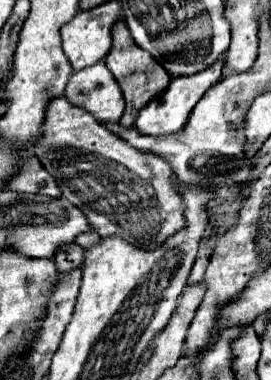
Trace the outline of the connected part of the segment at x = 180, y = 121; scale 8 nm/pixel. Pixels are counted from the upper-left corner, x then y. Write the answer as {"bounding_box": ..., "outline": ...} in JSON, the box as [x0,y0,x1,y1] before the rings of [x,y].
{"bounding_box":[135,56,225,138],"outline":[[[221,56],[203,74],[195,74],[193,78],[173,78],[171,86],[165,90],[165,94],[161,94],[161,98],[149,102],[149,106],[145,106],[145,110],[141,110],[141,114],[139,114],[139,118],[135,122],[135,128],[139,130],[139,134],[159,138],[159,136],[169,136],[169,134],[181,132],[185,128],[185,124],[187,124],[187,120],[189,120],[191,110],[195,108],[195,104],[203,98],[203,94],[209,88],[213,88],[221,80],[223,66],[225,66],[225,56]]]}

